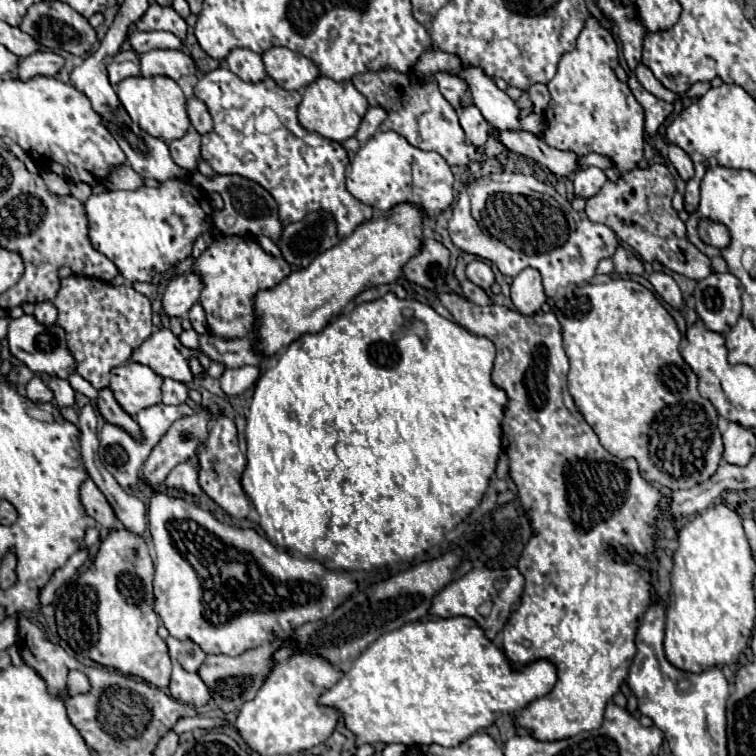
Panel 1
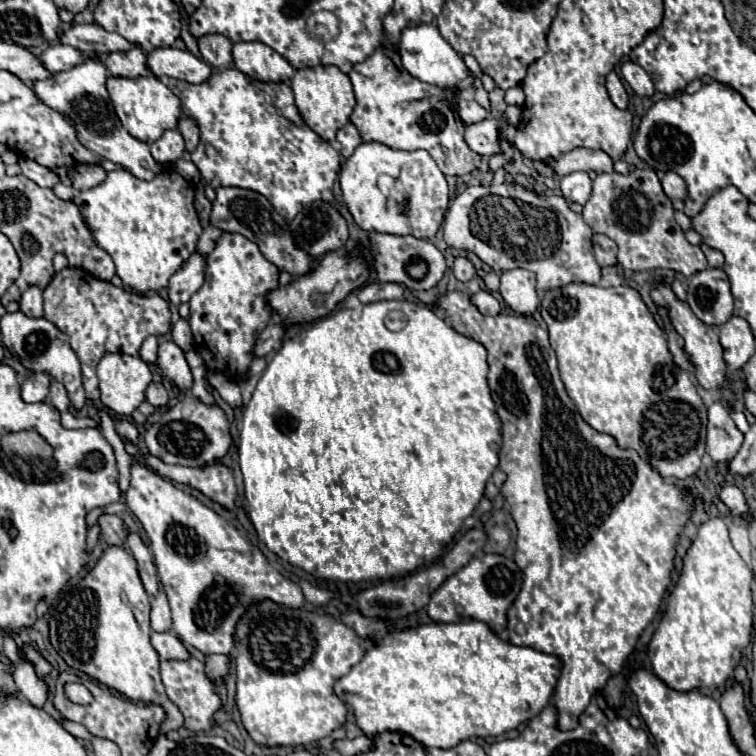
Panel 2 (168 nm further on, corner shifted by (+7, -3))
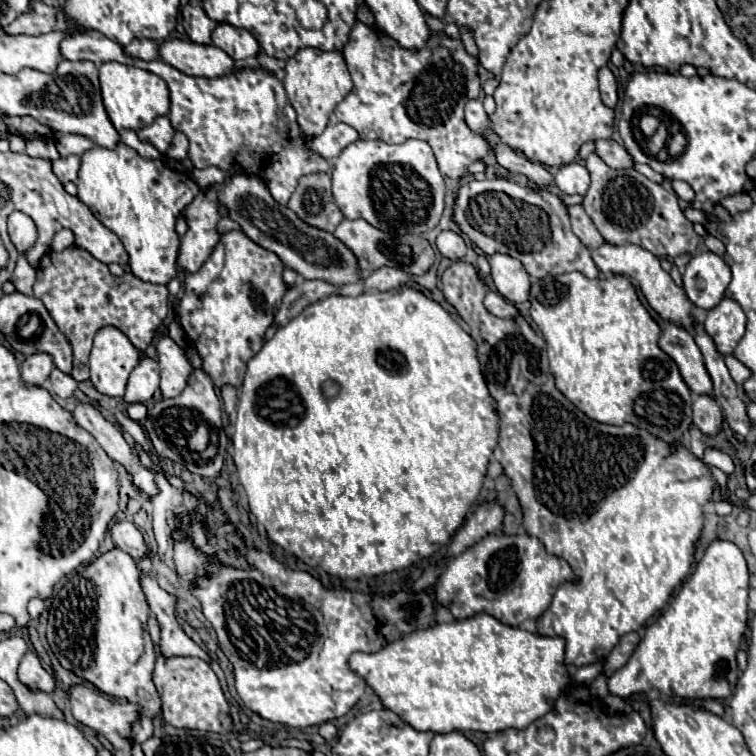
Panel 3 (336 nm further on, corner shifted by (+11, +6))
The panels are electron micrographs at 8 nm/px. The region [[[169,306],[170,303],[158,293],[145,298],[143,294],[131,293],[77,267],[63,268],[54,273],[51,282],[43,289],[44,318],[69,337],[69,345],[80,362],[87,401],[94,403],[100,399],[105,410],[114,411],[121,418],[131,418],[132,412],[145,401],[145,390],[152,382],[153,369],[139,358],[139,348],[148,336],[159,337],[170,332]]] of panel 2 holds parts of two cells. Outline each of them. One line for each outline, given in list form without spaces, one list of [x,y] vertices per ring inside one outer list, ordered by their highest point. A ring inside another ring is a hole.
[[[77,267],[54,273],[51,282],[43,289],[44,318],[69,337],[69,345],[80,362],[86,399],[90,403],[100,399],[96,368],[101,357],[107,352],[136,356],[148,336],[169,333],[172,328],[169,306],[170,303],[158,293],[145,298],[143,294],[131,293]]]
[[[107,352],[101,357],[96,368],[100,401],[105,410],[117,413],[121,418],[131,418],[132,412],[145,401],[145,390],[152,382],[153,369],[139,355],[122,352]]]

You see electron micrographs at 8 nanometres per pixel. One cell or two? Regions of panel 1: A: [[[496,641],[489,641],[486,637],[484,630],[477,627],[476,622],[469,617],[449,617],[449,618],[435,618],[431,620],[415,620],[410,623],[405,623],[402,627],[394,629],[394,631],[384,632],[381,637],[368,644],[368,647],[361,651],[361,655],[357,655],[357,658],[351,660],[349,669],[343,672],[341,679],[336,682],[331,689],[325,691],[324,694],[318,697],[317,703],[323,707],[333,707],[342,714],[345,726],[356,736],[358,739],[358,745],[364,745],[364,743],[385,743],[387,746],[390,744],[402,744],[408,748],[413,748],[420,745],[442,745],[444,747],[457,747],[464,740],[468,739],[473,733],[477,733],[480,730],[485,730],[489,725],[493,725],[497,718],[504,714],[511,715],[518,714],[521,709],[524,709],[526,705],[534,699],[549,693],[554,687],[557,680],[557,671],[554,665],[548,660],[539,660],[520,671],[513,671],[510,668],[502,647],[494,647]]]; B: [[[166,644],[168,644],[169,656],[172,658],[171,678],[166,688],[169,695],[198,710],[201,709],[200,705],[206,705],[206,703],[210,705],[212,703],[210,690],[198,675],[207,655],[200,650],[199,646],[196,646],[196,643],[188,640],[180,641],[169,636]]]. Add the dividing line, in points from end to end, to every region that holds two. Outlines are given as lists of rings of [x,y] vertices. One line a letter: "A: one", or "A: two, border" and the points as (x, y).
A: one
B: two, border (172, 659), (186, 670), (197, 674)

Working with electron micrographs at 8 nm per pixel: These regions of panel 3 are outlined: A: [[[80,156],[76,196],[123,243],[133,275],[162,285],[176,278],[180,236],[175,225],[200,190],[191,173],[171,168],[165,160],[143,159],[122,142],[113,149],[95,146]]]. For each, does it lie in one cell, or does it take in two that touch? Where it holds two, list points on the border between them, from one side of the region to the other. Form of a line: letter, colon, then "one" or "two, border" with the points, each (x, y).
A: one

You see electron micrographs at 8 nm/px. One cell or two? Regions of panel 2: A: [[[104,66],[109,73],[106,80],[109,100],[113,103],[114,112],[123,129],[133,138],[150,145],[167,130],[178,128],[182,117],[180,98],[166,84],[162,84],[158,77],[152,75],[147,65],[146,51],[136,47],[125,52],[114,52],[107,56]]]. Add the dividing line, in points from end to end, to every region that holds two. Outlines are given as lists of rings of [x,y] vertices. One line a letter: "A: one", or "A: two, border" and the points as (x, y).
A: two, border (109, 75), (125, 77), (151, 75)

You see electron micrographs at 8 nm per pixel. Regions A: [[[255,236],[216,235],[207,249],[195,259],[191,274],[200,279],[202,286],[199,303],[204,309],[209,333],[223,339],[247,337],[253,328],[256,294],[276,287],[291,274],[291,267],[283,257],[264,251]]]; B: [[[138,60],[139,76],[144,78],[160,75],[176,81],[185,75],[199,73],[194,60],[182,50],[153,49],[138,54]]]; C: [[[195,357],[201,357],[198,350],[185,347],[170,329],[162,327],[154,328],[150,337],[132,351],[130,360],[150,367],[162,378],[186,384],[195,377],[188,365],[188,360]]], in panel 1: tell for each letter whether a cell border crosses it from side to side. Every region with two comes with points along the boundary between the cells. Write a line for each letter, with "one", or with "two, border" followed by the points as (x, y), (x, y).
A: one
B: one
C: one

